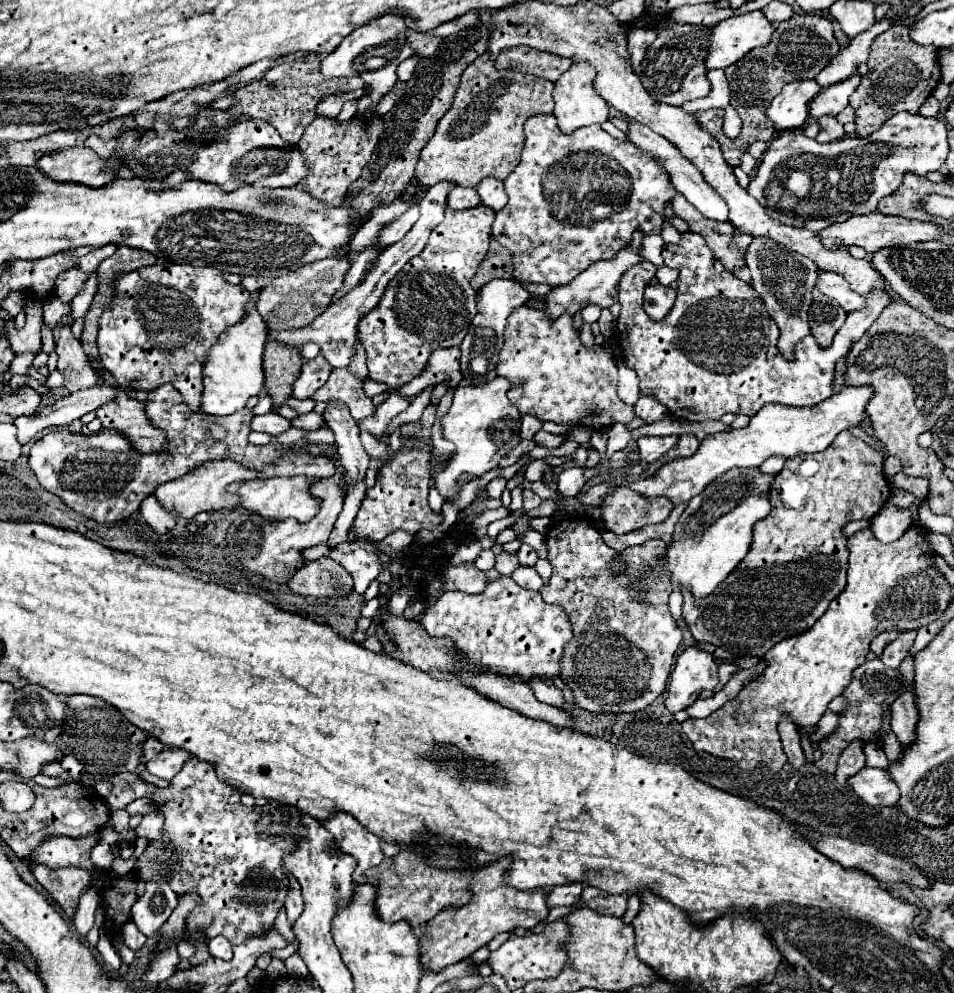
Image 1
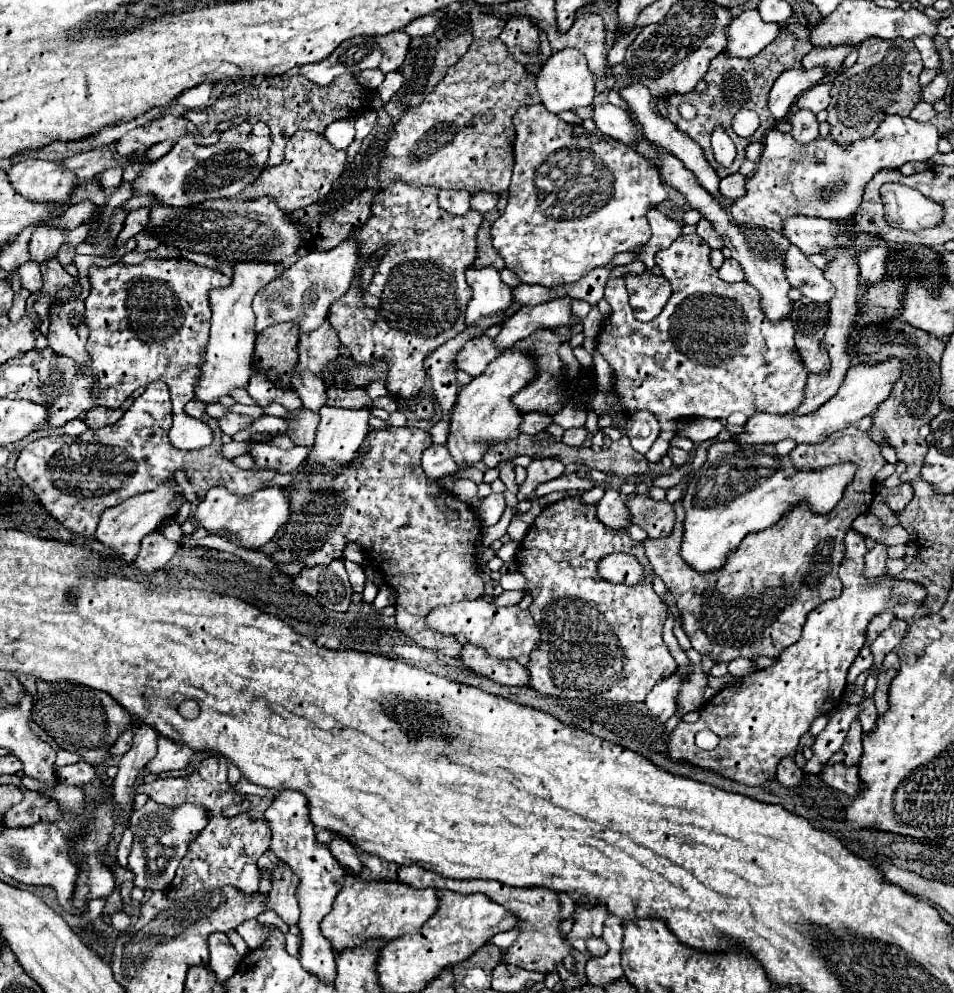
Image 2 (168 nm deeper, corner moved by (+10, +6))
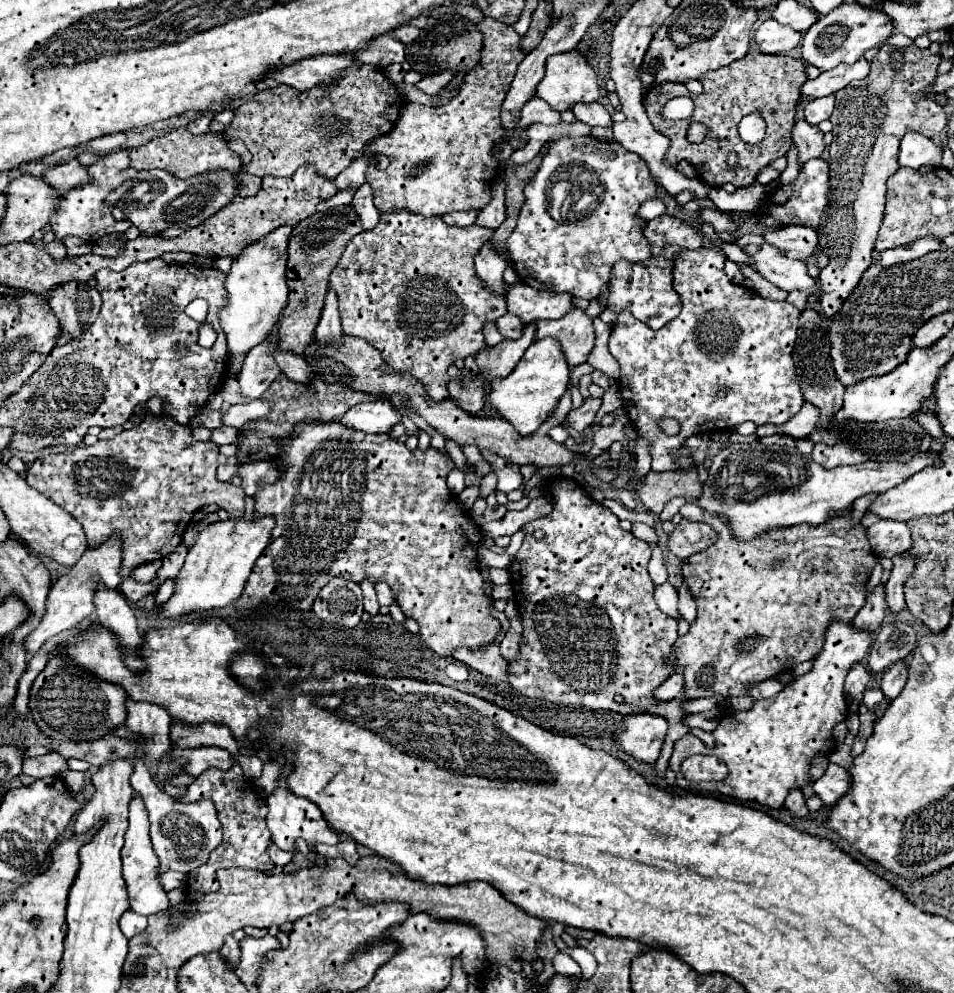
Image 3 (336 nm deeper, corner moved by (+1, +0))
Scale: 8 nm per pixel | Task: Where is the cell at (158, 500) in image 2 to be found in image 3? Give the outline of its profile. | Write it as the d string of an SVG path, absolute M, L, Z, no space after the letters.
M111 537L107 543L103 543L97 549L87 549L85 555L77 561L77 565L71 567L71 571L63 577L59 577L49 595L47 595L47 611L41 619L41 623L37 625L35 631L31 631L25 639L23 639L23 647L27 653L37 653L39 647L51 639L53 635L67 631L71 627L75 627L81 619L91 617L95 607L93 607L93 591L95 591L95 577L99 577L109 589L115 589L123 579L119 575L119 567L121 567L121 539Z

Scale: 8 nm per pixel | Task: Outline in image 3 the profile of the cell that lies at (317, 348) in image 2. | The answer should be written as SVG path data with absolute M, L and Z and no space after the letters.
M329 287L319 325L315 329L315 339L321 343L333 343L333 339L341 339L341 335L343 331L341 331L341 319L339 319L339 309L337 309L337 295Z

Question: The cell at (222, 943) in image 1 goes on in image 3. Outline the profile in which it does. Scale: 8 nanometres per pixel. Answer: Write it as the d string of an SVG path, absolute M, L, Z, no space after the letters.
M227 935L225 937L225 943L223 943L223 947L219 949L219 953L231 963L231 967L235 967L237 963L239 963L239 959L241 959L241 951L239 951L239 943L231 937L231 935Z

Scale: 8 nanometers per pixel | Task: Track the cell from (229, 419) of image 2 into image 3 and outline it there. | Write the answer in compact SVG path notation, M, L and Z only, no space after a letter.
M219 427L219 429L215 429L211 433L211 439L219 447L221 445L229 445L229 443L233 443L237 439L237 429L233 429L233 427Z

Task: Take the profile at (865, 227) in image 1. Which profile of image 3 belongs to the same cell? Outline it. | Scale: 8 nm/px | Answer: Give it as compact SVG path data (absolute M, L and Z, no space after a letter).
M779 227L775 231L767 229L763 239L777 247L783 255L791 259L809 259L817 247L817 231L811 227Z

